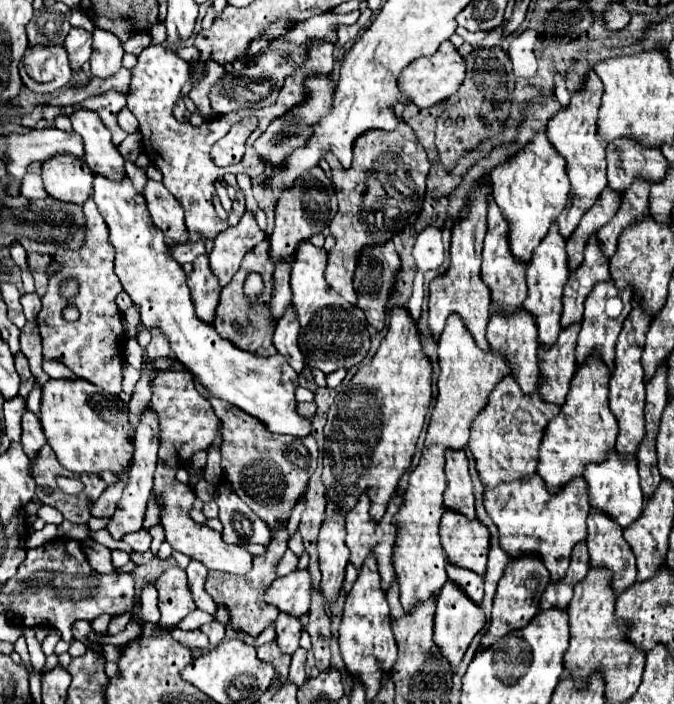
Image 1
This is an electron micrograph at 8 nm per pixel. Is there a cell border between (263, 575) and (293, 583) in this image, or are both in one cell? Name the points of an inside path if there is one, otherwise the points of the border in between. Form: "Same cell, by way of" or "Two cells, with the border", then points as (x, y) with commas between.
Two cells, with the border (277, 579), (274, 580), (274, 582), (272, 582), (272, 585), (268, 588), (264, 600), (269, 605), (277, 606), (277, 609), (279, 609), (279, 611)

